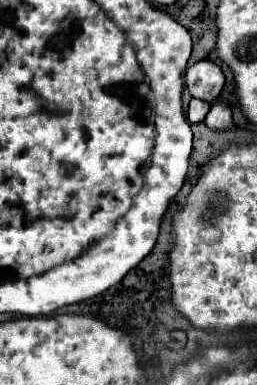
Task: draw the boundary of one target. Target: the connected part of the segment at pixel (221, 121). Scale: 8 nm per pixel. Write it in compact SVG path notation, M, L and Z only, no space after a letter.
M212 102L212 108L210 108L204 124L210 130L216 130L216 132L230 130L234 126L232 124L232 110L230 110L230 106L224 104L224 102Z

